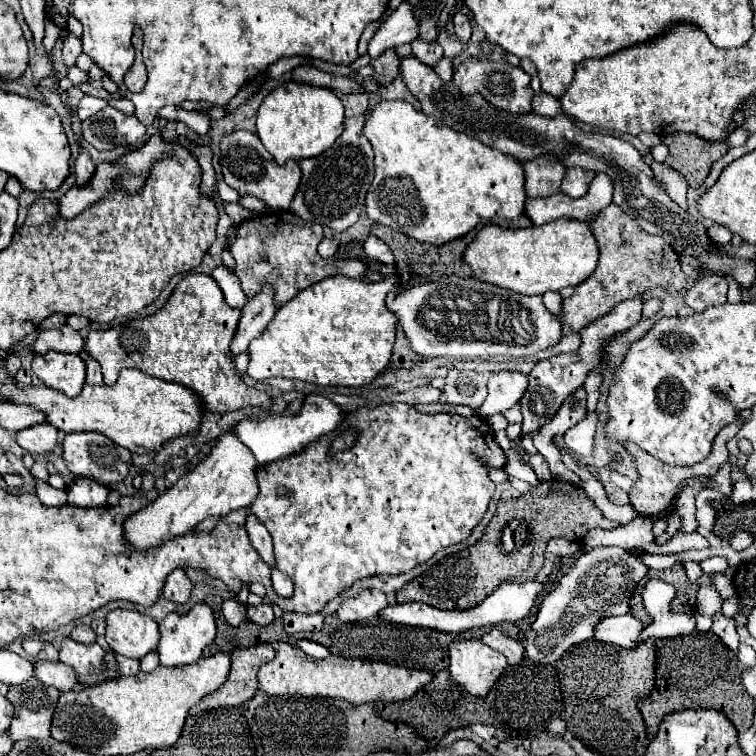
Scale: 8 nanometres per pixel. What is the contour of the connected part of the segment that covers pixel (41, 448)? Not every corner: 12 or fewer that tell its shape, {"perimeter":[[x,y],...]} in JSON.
{"perimeter":[[35,424],[19,430],[17,444],[29,454],[51,452],[57,428]]}

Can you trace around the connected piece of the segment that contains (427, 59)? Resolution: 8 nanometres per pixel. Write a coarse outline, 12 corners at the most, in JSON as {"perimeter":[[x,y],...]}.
{"perimeter":[[421,38],[411,42],[413,56],[427,66],[443,58],[437,42]]}

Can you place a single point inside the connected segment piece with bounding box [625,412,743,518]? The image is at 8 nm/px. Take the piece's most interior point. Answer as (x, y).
(652, 495)

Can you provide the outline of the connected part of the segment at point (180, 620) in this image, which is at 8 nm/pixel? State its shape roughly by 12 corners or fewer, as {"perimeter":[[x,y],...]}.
{"perimeter":[[205,602],[159,624],[159,662],[193,664],[215,638]]}

